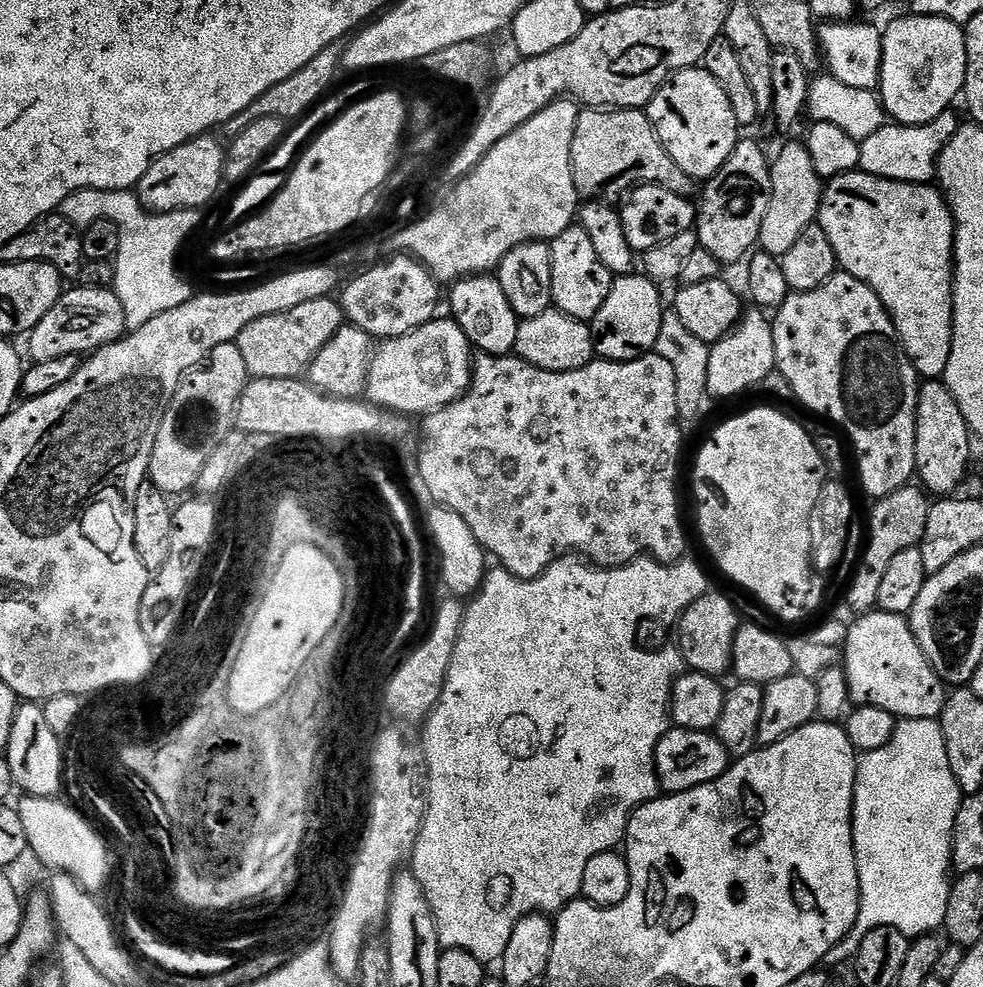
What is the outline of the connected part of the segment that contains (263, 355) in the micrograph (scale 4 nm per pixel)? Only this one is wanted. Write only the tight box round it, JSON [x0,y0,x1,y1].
[234,296,345,380]

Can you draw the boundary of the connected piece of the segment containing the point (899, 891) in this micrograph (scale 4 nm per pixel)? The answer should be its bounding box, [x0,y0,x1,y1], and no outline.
[823,720,962,965]

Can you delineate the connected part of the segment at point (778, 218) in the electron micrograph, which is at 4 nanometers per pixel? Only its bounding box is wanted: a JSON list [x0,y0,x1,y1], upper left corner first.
[758,142,822,258]

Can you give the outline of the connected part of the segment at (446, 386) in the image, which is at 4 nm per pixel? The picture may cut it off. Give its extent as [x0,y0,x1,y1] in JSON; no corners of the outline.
[364,318,474,418]

